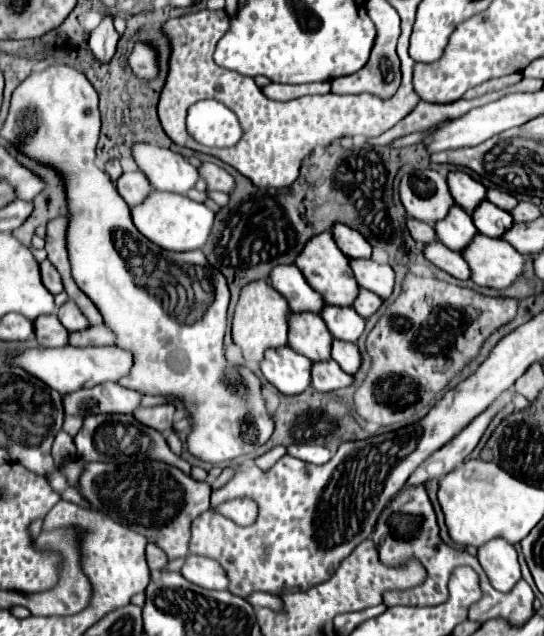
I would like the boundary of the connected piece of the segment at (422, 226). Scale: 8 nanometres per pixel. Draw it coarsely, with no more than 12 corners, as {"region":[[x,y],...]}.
{"region":[[408,218],[410,236],[416,244],[436,240],[432,226]]}

